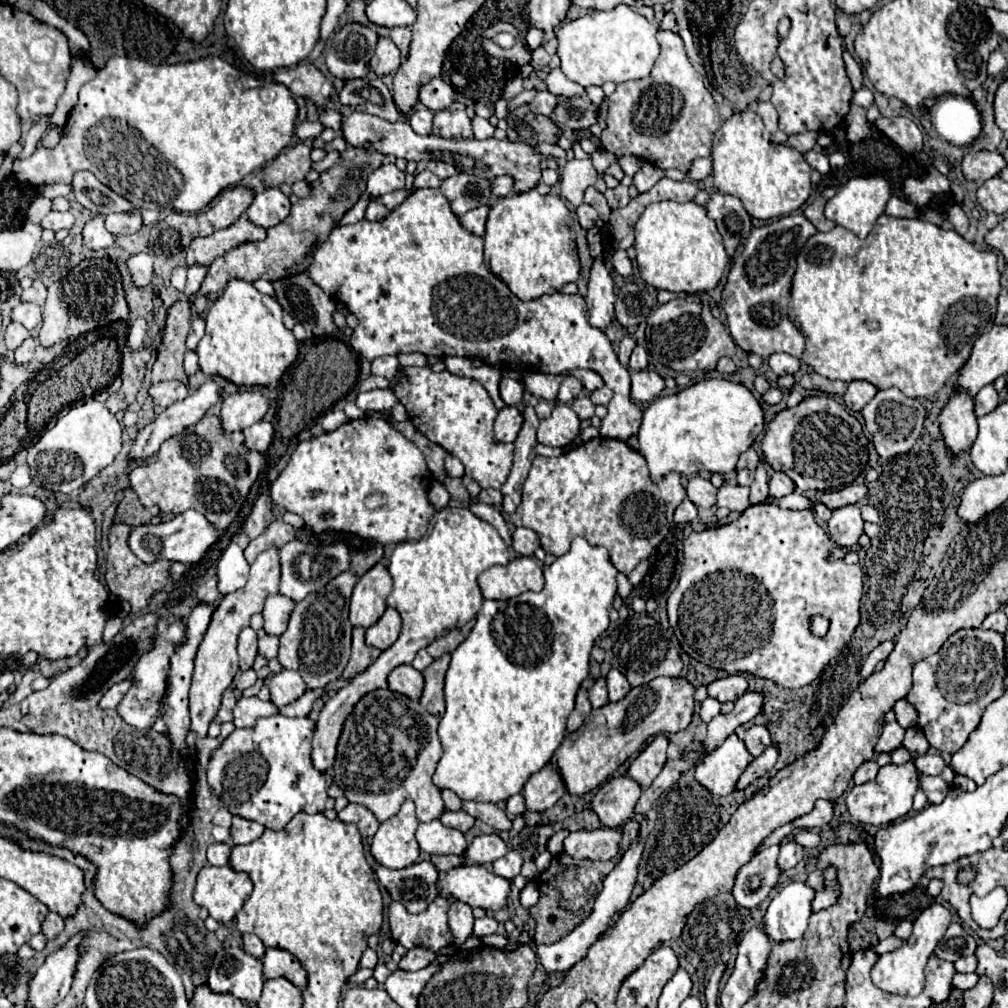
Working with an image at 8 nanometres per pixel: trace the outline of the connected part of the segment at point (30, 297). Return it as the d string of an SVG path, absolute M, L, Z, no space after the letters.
M34 279L32 287L22 293L22 301L34 301L38 305L44 305L46 299L46 285L40 279Z

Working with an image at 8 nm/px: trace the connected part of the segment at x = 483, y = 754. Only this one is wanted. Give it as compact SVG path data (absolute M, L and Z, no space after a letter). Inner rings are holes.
M576 537L572 541L570 551L566 555L558 557L544 571L544 579L546 579L546 585L544 585L544 589L540 593L522 593L522 595L518 595L518 597L514 597L510 601L484 601L482 609L478 611L476 625L474 625L472 633L452 653L452 661L450 661L450 667L448 667L448 673L446 673L446 687L444 687L446 713L440 719L440 727L438 727L438 735L440 735L440 741L442 741L444 755L442 755L442 759L440 759L438 767L436 767L434 783L440 789L444 789L444 787L452 789L462 801L464 799L482 801L482 803L506 801L508 797L512 797L512 795L522 791L522 787L526 785L526 781L528 781L528 777L532 773L540 771L544 765L550 763L554 751L564 741L566 719L568 719L570 711L574 709L576 691L580 689L580 683L588 677L588 663L590 663L590 651L594 647L594 639L608 629L608 609L612 607L612 599L616 595L616 569L610 563L610 555L608 555L606 549L592 547L592 545L588 545L586 539Z

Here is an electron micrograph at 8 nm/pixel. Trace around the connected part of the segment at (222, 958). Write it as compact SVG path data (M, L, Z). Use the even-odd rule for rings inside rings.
M224 947L222 955L214 957L212 969L208 973L208 987L216 993L232 993L234 997L242 1001L258 1001L264 985L264 973L262 973L262 961L248 955L242 947Z

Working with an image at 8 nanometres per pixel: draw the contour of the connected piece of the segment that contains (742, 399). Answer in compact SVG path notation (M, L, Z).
M704 379L676 395L658 397L650 403L638 433L640 455L646 459L654 483L672 471L680 475L700 471L726 475L734 471L738 455L754 443L762 429L762 407L744 385L726 379Z

